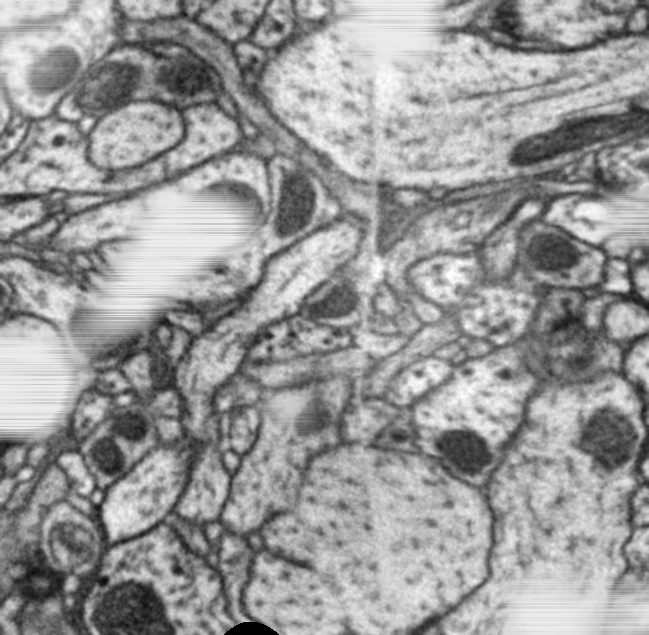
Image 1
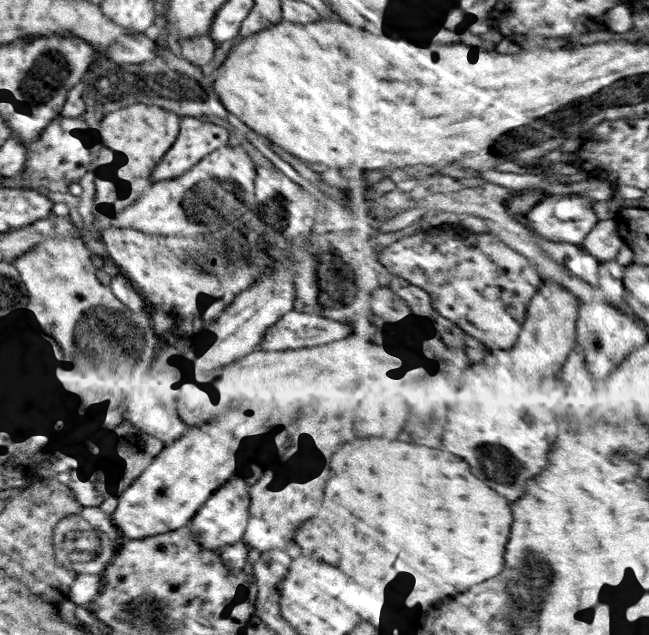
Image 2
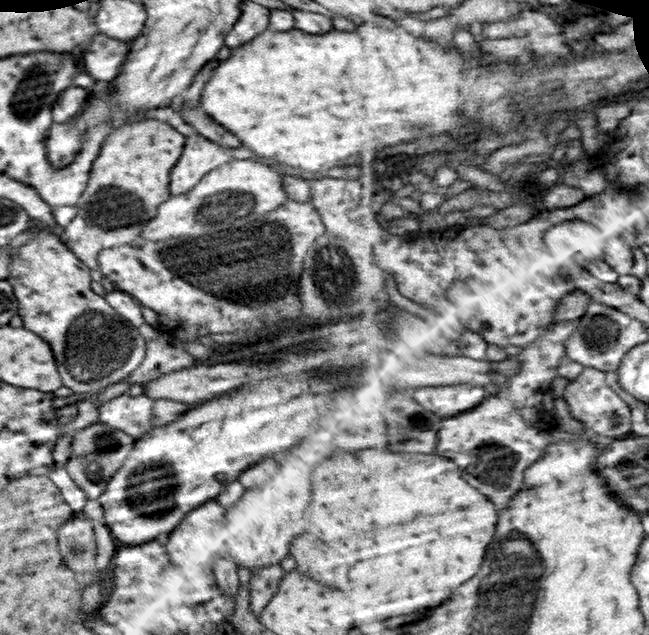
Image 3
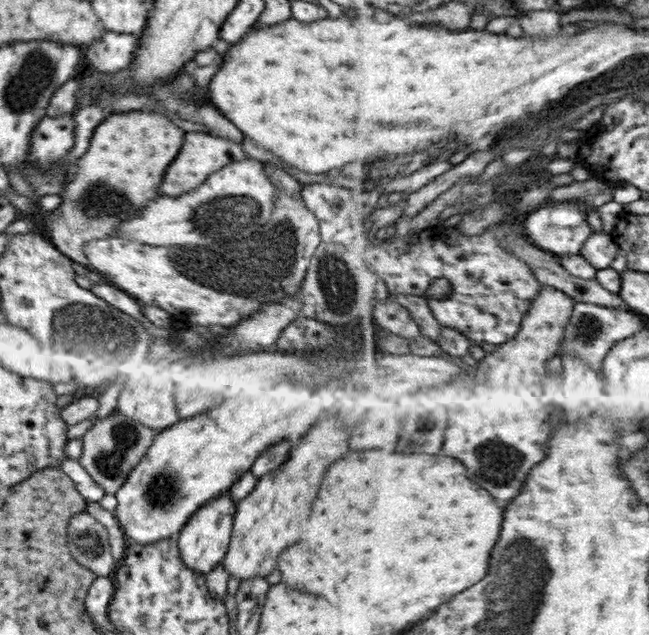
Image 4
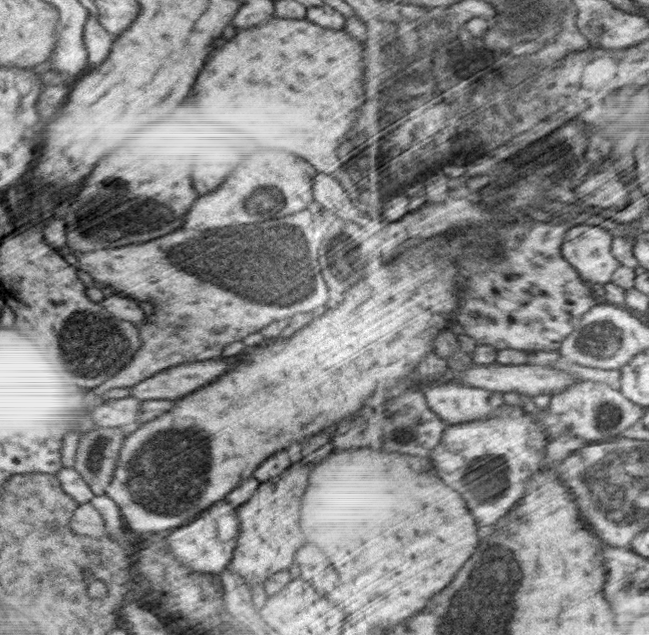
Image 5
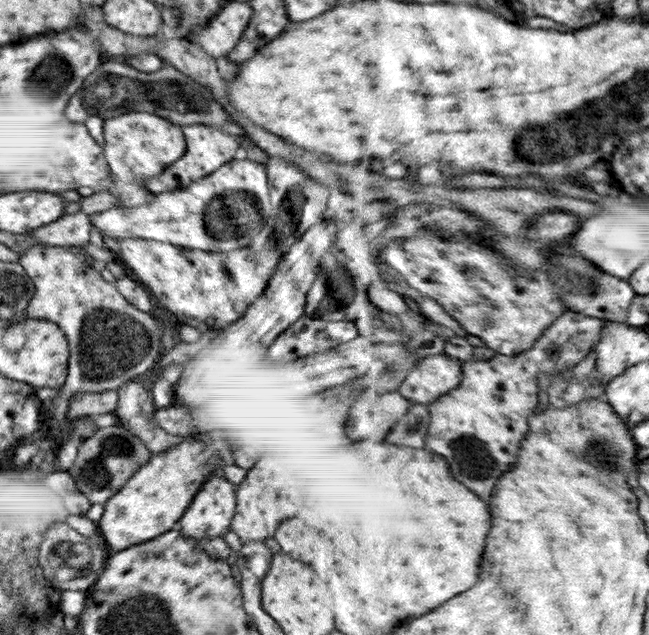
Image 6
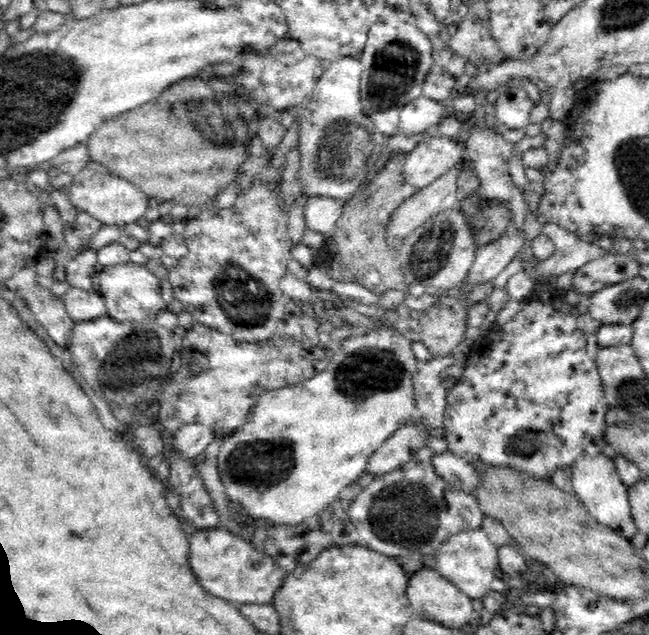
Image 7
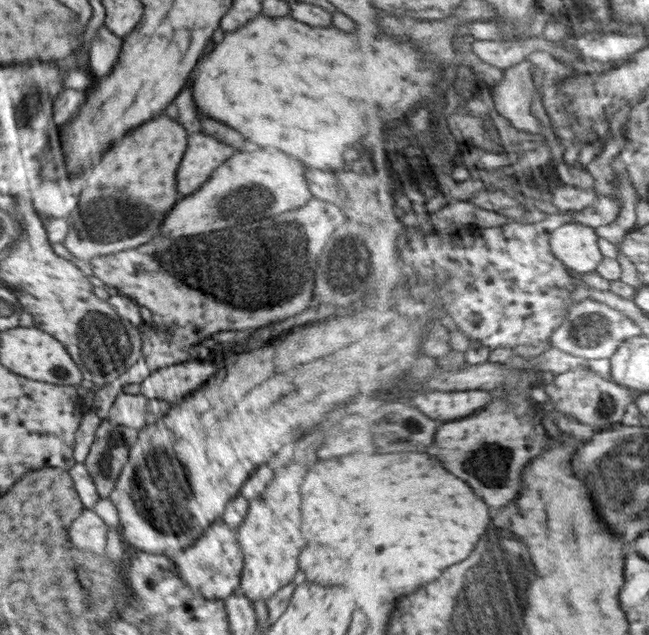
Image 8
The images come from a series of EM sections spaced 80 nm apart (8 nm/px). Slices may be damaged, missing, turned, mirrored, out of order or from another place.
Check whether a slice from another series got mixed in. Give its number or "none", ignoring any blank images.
7

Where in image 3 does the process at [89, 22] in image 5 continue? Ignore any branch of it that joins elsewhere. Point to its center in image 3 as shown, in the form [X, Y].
[104, 57]

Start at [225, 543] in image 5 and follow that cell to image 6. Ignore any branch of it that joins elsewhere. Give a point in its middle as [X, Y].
[212, 509]

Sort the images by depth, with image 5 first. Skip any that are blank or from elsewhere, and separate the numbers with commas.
5, 8, 3, 4, 2, 6, 1

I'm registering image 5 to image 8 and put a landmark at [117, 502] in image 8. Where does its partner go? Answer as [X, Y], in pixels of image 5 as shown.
[114, 494]

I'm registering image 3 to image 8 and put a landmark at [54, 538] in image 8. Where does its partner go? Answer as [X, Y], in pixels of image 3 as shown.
[47, 546]

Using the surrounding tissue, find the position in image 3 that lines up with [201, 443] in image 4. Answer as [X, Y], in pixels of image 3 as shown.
[184, 451]

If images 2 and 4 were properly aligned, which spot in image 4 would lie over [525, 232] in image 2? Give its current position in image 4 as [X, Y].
[519, 239]

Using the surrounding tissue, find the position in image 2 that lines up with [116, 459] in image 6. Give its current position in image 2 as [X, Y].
[133, 455]

